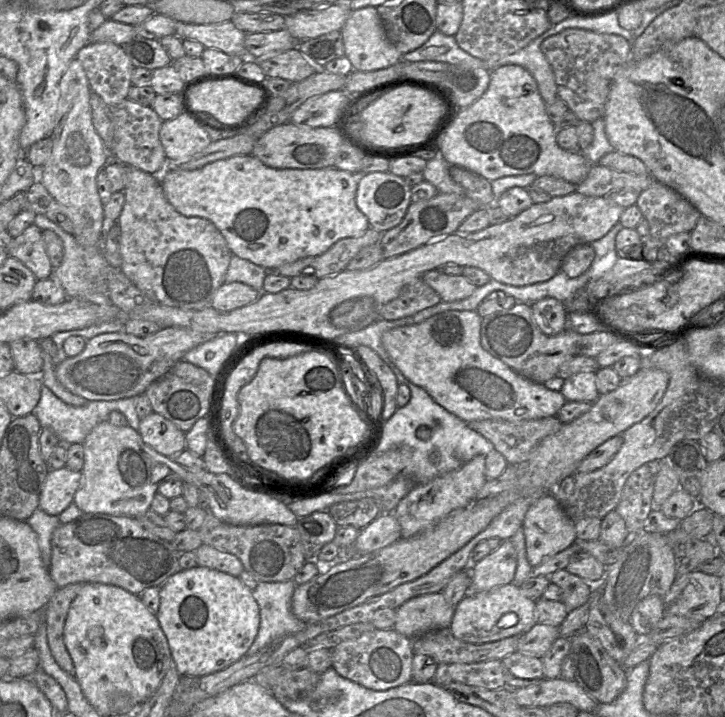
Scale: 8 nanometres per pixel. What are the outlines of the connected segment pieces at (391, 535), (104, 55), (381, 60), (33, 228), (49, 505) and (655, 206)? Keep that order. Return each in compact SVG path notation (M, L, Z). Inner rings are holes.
M381 513L364 529L354 543L356 555L387 547L401 538L401 527L394 513Z
M89 42L79 50L76 57L84 67L91 91L98 94L107 105L114 107L127 99L129 89L133 86L131 78L135 67L121 45Z
M364 7L351 11L340 31L345 56L351 62L354 71L370 72L385 69L402 60L403 55L387 39L379 12L375 7Z
M34 223L14 237L6 250L29 268L37 280L52 276L55 268L47 255L42 230Z
M67 467L49 469L39 498L39 509L51 516L59 516L74 500L81 485L81 471Z
M655 180L647 189L640 192L636 205L640 209L643 218L646 219L649 224L649 235L641 237L639 251L643 254L665 246L665 241L671 235L684 232L690 233L701 215L699 211L679 193Z

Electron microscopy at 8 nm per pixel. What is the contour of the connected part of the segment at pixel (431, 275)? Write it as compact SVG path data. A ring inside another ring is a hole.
M439 270L426 272L422 279L438 293L441 301L454 302L469 297L477 288L463 274L447 275Z

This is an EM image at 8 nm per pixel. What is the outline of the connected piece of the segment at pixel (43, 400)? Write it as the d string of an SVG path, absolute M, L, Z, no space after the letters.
M43 385L40 400L32 413L37 417L43 428L47 427L54 431L60 440L60 444L69 445L83 443L86 436L97 424L108 420L112 411L121 412L126 417L128 425L138 431L140 419L135 409L137 400L138 396L111 401L88 401L86 405L76 407L63 402L47 386Z

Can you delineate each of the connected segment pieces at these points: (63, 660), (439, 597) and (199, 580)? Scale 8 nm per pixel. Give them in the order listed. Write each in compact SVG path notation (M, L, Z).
M84 583L58 588L44 609L47 641L56 663L74 676L75 667L63 640L64 625L69 607Z
M442 592L414 597L396 609L393 629L414 639L427 632L449 628L455 606L449 604Z
M195 567L181 570L160 587L160 606L156 613L172 654L173 664L181 676L202 677L222 671L246 655L260 627L259 605L239 577L210 569Z

